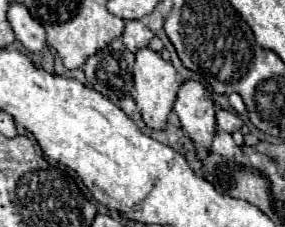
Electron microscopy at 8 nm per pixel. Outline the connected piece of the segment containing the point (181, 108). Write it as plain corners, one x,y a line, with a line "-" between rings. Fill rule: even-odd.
185,80
177,92
173,110
179,116
183,130
197,148
197,156
207,156
215,134
215,104
211,92
199,80

